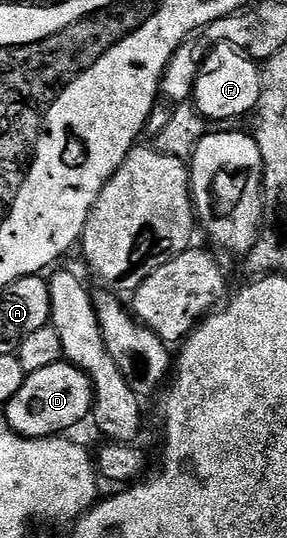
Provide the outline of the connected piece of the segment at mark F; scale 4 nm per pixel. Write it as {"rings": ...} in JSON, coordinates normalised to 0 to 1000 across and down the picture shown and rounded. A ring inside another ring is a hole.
{"rings":[[[753,80],[718,112],[697,121],[697,138],[679,147],[672,191],[690,208],[725,225],[805,223],[878,210],[916,175],[913,128],[899,117],[822,93],[801,80]]]}

